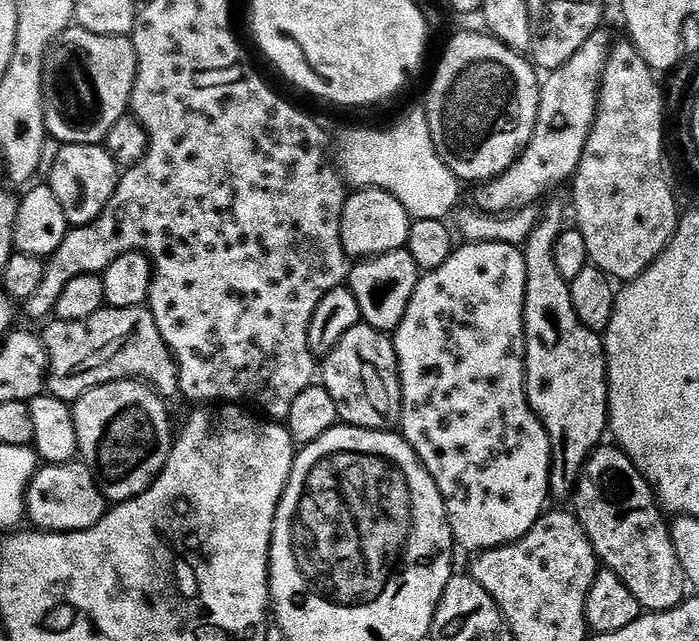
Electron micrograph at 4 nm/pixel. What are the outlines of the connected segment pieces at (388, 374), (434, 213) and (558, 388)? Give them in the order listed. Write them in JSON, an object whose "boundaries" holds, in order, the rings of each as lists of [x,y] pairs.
{"boundaries":[[[[363,322],[356,324],[354,330],[346,330],[346,334],[342,334],[342,342],[334,346],[329,356],[323,357],[322,386],[330,394],[330,398],[334,398],[334,406],[338,406],[338,414],[343,423],[352,424],[355,428],[381,430],[392,430],[399,425],[402,414],[400,367],[396,357],[396,345],[389,333],[374,330]]],[[[423,107],[406,113],[393,128],[352,128],[349,132],[342,133],[340,141],[337,144],[335,141],[334,144],[334,160],[340,169],[340,175],[353,189],[381,188],[394,194],[394,198],[402,202],[402,206],[413,220],[434,218],[447,221],[461,203],[459,200],[462,181],[448,169],[446,162],[442,162],[434,146],[434,138],[430,134],[428,113]]],[[[560,204],[547,205],[533,233],[522,245],[526,262],[526,298],[524,299],[524,388],[528,391],[528,404],[542,422],[550,438],[552,465],[548,486],[553,497],[571,497],[580,472],[588,457],[601,447],[600,440],[609,431],[608,422],[608,357],[604,355],[601,333],[591,332],[574,314],[572,285],[558,274],[554,262],[554,246],[561,232],[565,231],[564,208]]]]}

